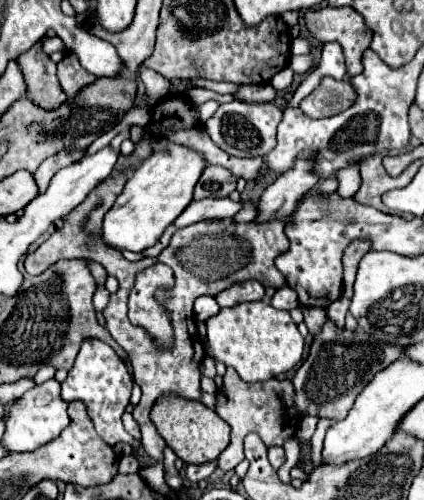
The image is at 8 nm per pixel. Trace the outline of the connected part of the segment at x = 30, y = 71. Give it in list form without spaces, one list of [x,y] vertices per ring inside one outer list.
[[[41,43],[31,47],[31,51],[25,51],[17,63],[27,83],[27,99],[33,105],[53,111],[67,101],[55,75],[57,65],[41,51]]]

